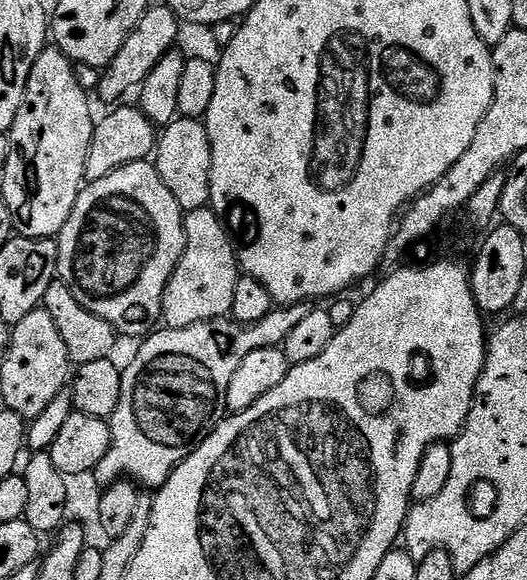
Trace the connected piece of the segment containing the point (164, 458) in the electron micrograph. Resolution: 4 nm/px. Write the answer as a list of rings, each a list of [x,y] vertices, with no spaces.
[[[296,302],[272,308],[265,320],[254,322],[252,326],[243,326],[225,317],[193,324],[189,328],[159,328],[148,334],[142,339],[140,346],[143,347],[136,352],[135,359],[123,370],[121,400],[117,412],[113,412],[109,420],[111,447],[94,471],[99,485],[106,488],[119,479],[130,479],[143,488],[164,486],[172,472],[214,432],[228,413],[229,380],[233,380],[233,372],[241,368],[241,360],[245,360],[249,352],[257,352],[266,346],[282,347],[285,336],[293,332],[300,320],[309,316],[311,309],[307,302]]]

